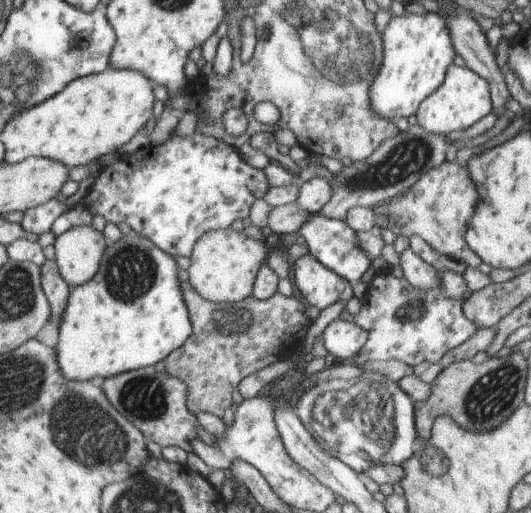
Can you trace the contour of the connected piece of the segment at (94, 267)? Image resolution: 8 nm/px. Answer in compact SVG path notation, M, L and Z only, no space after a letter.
M87 224L72 227L56 239L57 260L73 290L99 274L110 244L103 231Z

